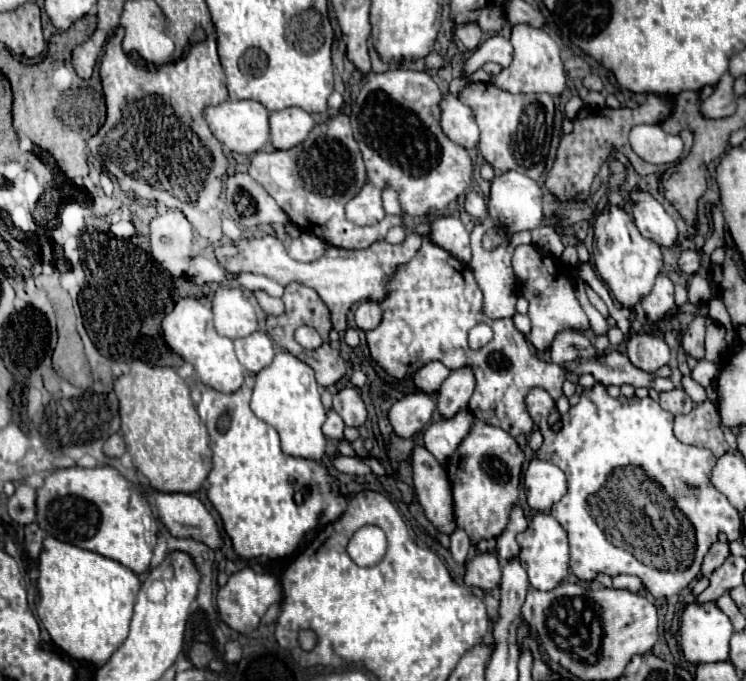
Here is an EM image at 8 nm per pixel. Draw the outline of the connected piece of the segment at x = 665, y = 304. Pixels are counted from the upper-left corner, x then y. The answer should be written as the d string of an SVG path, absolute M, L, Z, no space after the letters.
M660 274L656 278L652 292L642 300L642 308L646 312L646 318L650 322L656 322L656 320L664 318L674 306L676 306L674 304L674 284L668 276Z

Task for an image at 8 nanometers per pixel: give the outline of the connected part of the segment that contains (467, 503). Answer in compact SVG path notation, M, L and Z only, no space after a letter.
M474 420L470 434L462 440L458 450L448 458L446 472L452 484L454 496L454 518L458 528L462 528L470 544L480 540L498 538L508 524L512 506L518 502L520 472L524 464L524 452L518 442L502 428L490 426L482 420Z

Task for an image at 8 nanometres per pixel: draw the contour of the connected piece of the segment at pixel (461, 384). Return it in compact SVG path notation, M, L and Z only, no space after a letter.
M470 368L454 370L438 390L438 412L444 420L452 418L458 410L468 406L468 400L474 392L474 374Z

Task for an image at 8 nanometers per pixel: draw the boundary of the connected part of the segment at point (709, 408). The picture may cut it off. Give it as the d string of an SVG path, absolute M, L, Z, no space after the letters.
M710 400L694 404L690 414L676 416L674 436L684 444L712 450L716 458L728 452L728 444L720 428L720 416L716 404Z

